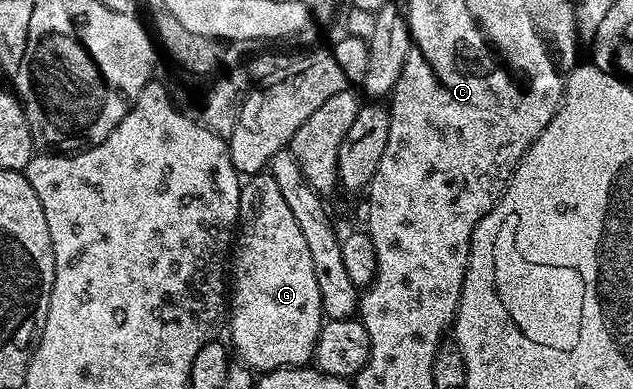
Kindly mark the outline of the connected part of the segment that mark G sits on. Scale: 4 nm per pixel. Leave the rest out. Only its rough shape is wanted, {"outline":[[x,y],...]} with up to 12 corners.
{"outline":[[248,176],[227,327],[255,373],[304,367],[323,312],[275,177]]}

